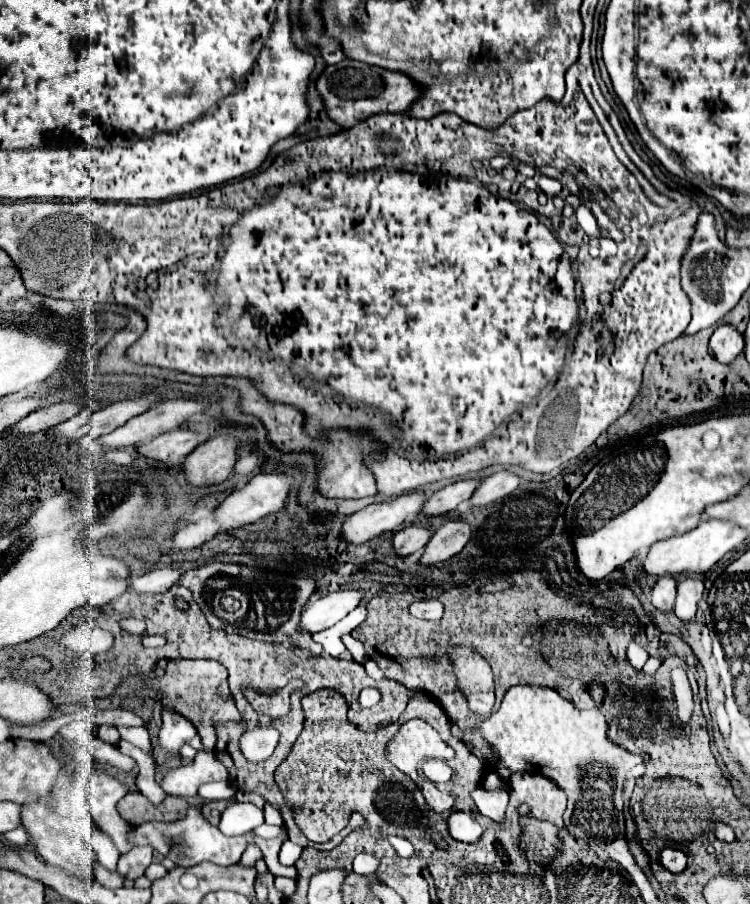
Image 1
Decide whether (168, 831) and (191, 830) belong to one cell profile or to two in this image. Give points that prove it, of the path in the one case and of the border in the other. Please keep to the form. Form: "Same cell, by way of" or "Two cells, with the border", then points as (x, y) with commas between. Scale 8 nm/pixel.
Same cell, by way of (180, 827)

